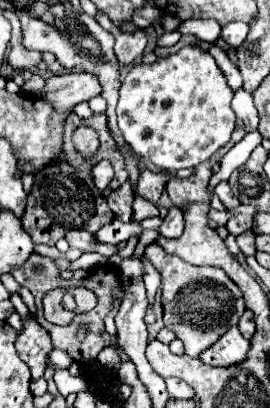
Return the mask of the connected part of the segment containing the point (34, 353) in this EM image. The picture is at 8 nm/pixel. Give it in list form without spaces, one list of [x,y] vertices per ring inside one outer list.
[[[30,316],[24,320],[24,330],[16,340],[16,352],[26,362],[26,366],[32,372],[32,380],[42,378],[44,368],[46,368],[46,356],[52,350],[52,340],[50,334],[34,322]]]

